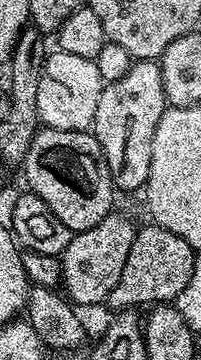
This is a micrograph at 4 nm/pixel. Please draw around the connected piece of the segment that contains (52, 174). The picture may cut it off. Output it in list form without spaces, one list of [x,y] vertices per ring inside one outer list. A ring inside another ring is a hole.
[[[50,126],[38,129],[25,153],[23,169],[29,185],[26,187],[47,203],[47,208],[71,231],[95,228],[114,209],[111,172],[99,140],[89,130],[60,130]]]

